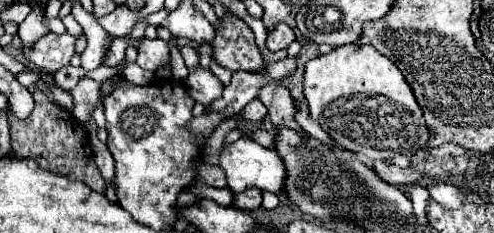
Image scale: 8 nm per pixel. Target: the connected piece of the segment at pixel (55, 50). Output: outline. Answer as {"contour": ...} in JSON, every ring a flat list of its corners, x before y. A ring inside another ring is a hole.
{"contour":[[49,33,41,37,35,47,25,49,25,57,43,73,55,73,61,67,69,65,71,57,75,55,75,43,77,37,65,33,65,35,55,35]]}

